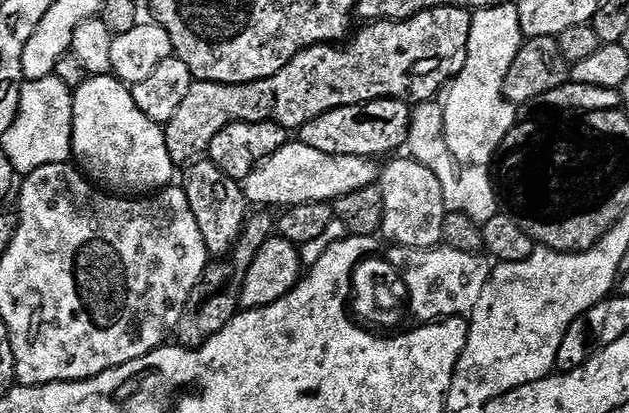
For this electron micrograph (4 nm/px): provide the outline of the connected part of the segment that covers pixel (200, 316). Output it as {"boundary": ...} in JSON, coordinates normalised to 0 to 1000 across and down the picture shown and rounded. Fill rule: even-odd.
{"boundary":[[[356,620],[331,632],[313,697],[300,707],[300,726],[288,755],[288,775],[278,787],[275,809],[277,816],[285,816],[280,818],[283,835],[305,843],[324,838],[334,818],[345,814],[345,804],[351,804],[351,794],[358,794],[358,785],[364,785],[364,775],[382,758],[380,709],[386,695],[390,659],[396,659],[399,630],[393,620],[374,622]]]}

